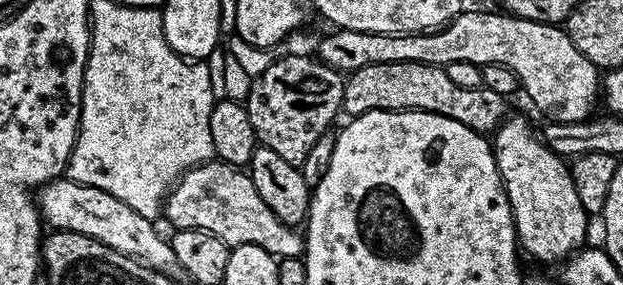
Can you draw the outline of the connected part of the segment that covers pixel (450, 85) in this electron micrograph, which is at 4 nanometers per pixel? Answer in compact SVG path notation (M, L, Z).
M399 61L363 65L363 69L348 72L341 111L349 117L368 111L426 111L451 117L451 121L459 121L473 131L493 133L507 118L505 103L506 96L491 93L486 87L455 85L445 67Z

